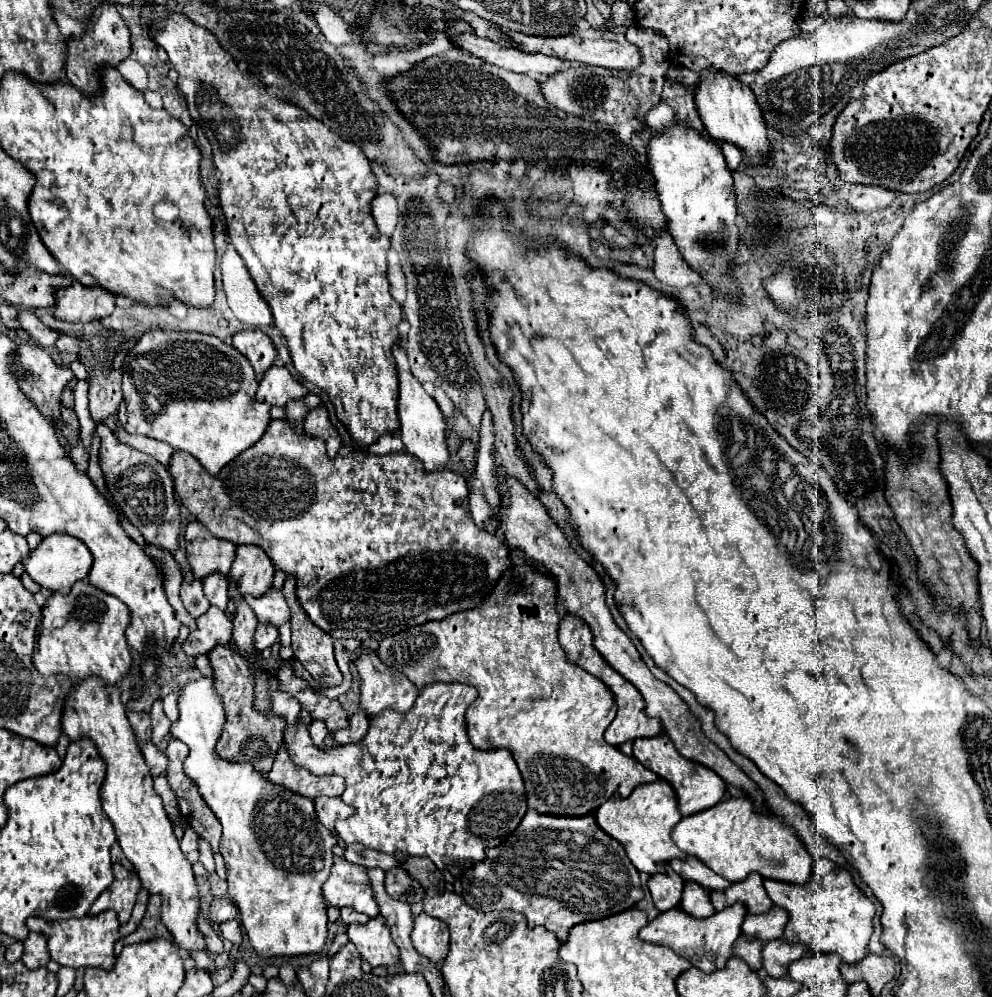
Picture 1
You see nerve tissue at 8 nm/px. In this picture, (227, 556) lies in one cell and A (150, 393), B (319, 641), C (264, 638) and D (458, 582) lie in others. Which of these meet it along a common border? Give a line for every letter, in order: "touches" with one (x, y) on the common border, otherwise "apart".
A: apart
B: apart
C: apart
D: touches (215, 534)

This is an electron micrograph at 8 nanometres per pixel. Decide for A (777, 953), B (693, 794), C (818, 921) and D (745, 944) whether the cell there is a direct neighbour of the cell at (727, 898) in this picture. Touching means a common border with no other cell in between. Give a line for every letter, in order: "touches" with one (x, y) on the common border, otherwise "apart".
A: apart
B: apart
C: touches (767, 892)
D: apart

